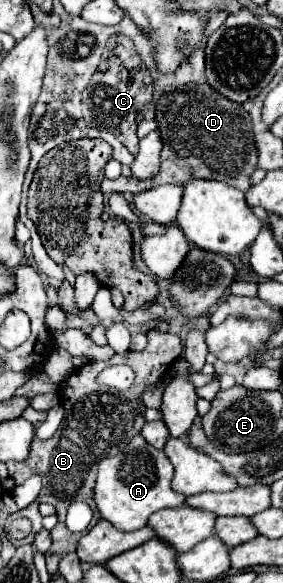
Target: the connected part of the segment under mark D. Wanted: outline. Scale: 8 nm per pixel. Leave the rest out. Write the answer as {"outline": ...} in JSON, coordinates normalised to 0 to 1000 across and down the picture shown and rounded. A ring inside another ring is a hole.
{"outline":[[[735,142],[650,146],[636,153],[601,153],[551,177],[551,208],[572,235],[572,280],[551,304],[488,310],[473,304],[367,307],[360,331],[502,331],[580,314],[650,317],[671,304],[707,307],[784,307],[820,321],[869,328],[883,321],[883,300],[912,280],[912,256],[898,238],[898,221],[876,190],[855,177],[813,173],[777,163]]]}

